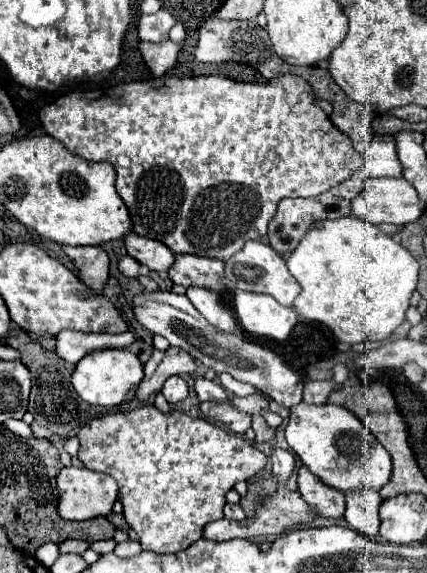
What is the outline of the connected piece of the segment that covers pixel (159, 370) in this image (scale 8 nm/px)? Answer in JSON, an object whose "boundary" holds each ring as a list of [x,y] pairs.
{"boundary":[[[169,347],[167,351],[155,349],[151,359],[145,363],[145,377],[137,387],[135,399],[143,403],[151,395],[161,391],[167,377],[193,373],[193,371],[195,371],[195,361],[187,351],[181,351],[177,347]]]}

